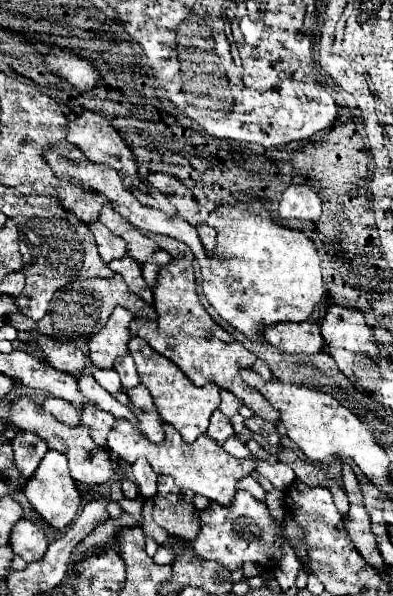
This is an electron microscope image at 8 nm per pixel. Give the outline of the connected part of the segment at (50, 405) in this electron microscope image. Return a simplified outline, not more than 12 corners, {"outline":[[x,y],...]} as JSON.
{"outline":[[46,398],[42,406],[68,426],[80,424],[80,410],[62,398]]}

